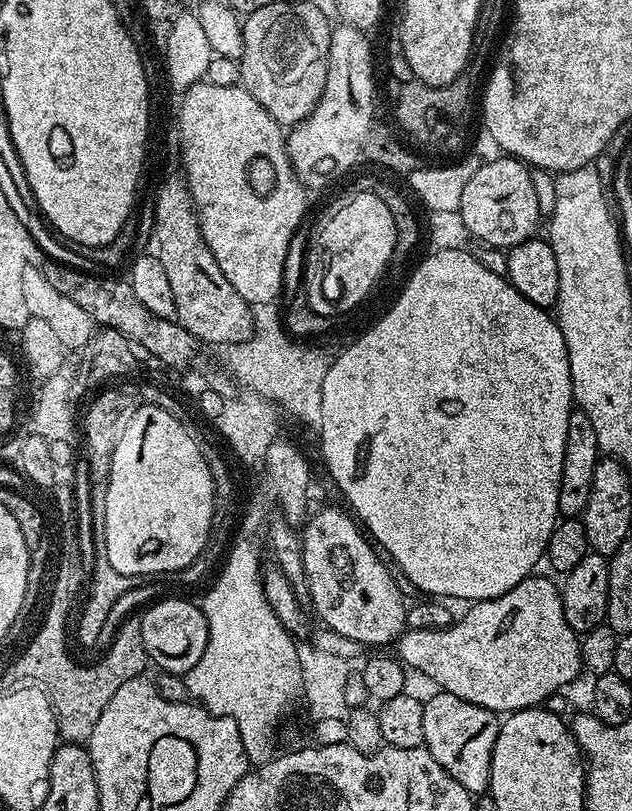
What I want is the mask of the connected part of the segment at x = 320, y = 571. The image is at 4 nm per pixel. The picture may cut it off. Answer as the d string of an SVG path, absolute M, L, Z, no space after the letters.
M341 508L322 509L302 532L306 586L312 590L316 612L324 619L321 621L333 632L350 638L357 646L391 645L404 635L408 624L404 596L387 566L372 553L373 541Z

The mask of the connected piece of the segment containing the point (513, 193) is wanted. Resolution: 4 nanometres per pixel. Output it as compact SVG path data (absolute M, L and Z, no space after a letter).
M500 154L497 157L497 160L485 159L478 172L467 183L466 190L462 193L459 214L473 241L507 250L533 239L537 235L536 227L542 223L542 217L538 208L537 195L534 194L534 182L529 165L508 154Z

